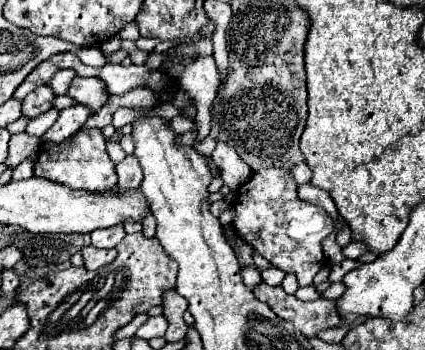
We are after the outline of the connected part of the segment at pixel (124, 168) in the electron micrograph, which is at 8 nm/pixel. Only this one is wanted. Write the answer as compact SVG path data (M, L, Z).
M132 154L131 159L116 164L116 173L119 176L119 188L123 190L131 190L131 188L139 188L141 180L143 180L142 169L137 158Z

